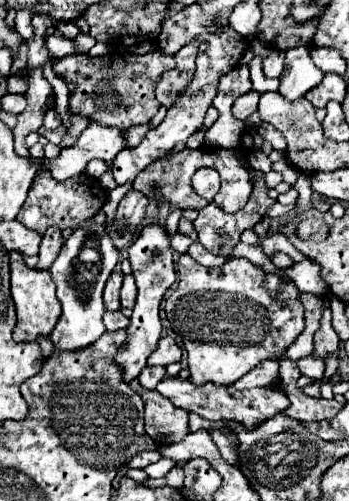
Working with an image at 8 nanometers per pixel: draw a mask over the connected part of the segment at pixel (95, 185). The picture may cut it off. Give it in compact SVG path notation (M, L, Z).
M40 170L30 186L30 192L28 192L28 198L18 214L18 222L24 224L26 228L30 230L36 230L38 234L44 234L50 226L62 226L68 228L68 226L76 226L88 218L92 218L106 202L106 190L102 188L102 184L88 176L88 174L82 174L82 176L72 176L70 180L66 182L58 182L52 178L52 174L48 170Z

